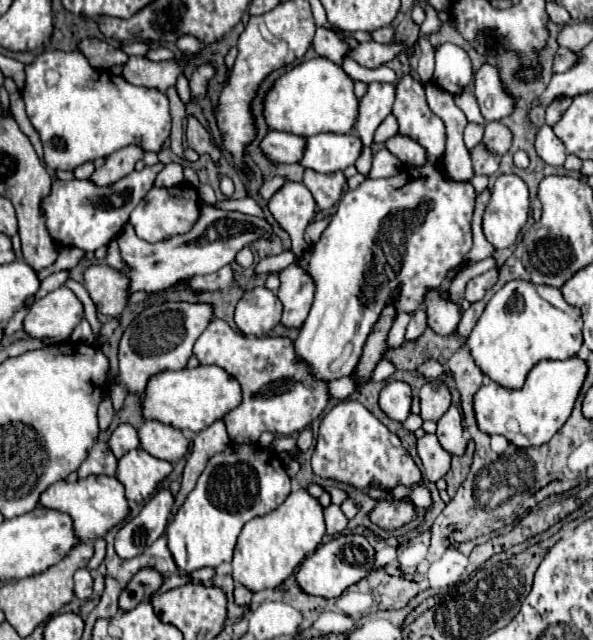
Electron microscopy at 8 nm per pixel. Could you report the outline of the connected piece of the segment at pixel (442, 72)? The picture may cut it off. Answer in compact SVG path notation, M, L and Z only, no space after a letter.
M442 44L436 48L434 82L450 92L460 94L472 82L472 64L468 54L456 44Z

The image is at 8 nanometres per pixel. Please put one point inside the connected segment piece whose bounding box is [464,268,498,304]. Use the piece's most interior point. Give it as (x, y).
(477, 287)

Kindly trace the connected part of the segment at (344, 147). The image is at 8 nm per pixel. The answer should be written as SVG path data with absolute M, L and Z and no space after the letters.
M314 134L306 138L306 148L300 160L302 168L316 172L336 172L352 166L360 154L360 138L348 134Z

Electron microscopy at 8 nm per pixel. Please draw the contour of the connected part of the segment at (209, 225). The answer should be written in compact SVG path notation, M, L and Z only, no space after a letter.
M204 206L198 222L186 234L178 234L154 244L140 240L132 232L132 226L126 224L122 232L118 234L120 256L124 262L124 268L120 270L120 274L128 278L130 292L138 292L138 290L160 292L170 286L182 284L196 274L212 274L220 270L222 266L232 264L234 256L244 246L252 244L258 238L270 238L270 234L272 234L272 228L268 226L266 220L246 216L240 212L224 212L214 206Z

